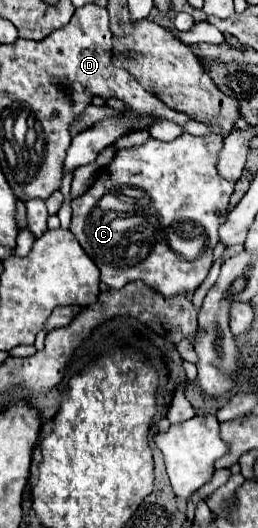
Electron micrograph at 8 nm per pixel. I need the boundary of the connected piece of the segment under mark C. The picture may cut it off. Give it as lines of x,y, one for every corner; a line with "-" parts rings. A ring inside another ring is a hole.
181,134
173,142
161,142
161,140
149,138
143,146
123,148
117,152
117,158
109,166
101,168
95,184
83,196
71,202
71,208
73,208
71,232
79,240
81,248
89,254
89,258
97,264
103,284
107,284
109,288
123,288
127,282
141,280
149,288
161,292
161,296
173,296
173,294
195,290
201,286
201,282
205,280
213,264
211,254
219,240
217,230
227,220
229,196
233,192
233,182
221,178
217,172
217,156
219,156
221,144
223,144
223,136
219,134
205,134
205,136
-
119,186
133,188
133,204
111,204
111,206
99,204
105,194
113,194
-
173,222
195,222
207,230
207,244
201,256
195,258
193,262
181,260
181,256
169,248
165,228
157,228
157,226
171,226

